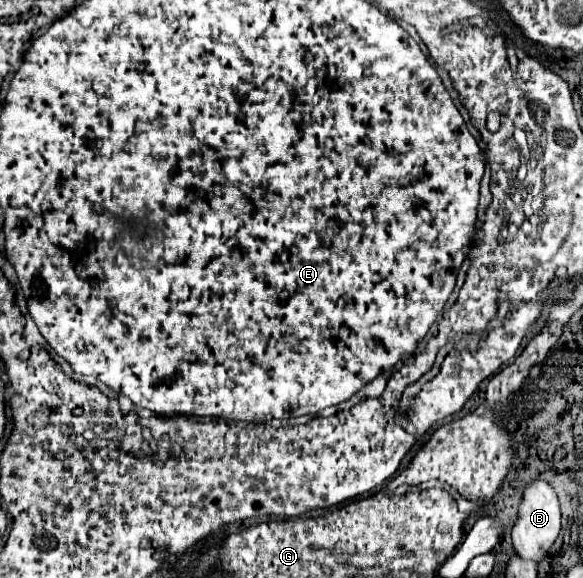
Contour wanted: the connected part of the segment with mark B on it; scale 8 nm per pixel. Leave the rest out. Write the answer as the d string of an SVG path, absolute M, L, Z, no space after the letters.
M536 479L524 489L524 495L522 495L522 501L520 501L520 507L518 507L518 517L516 517L516 523L512 527L514 549L524 559L540 561L540 559L546 557L546 553L552 547L552 543L558 537L558 533L560 533L558 497L556 497L554 489L546 481Z

